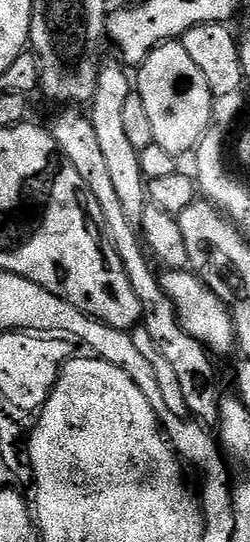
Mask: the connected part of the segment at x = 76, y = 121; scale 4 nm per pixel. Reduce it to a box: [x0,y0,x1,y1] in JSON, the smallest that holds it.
[50,108,221,423]

